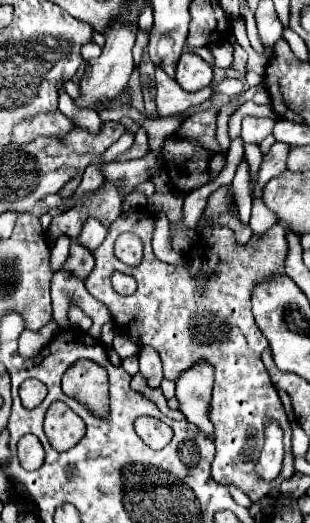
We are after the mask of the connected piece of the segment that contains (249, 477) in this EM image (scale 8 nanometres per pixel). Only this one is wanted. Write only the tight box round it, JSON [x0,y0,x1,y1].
[85,209,293,503]

